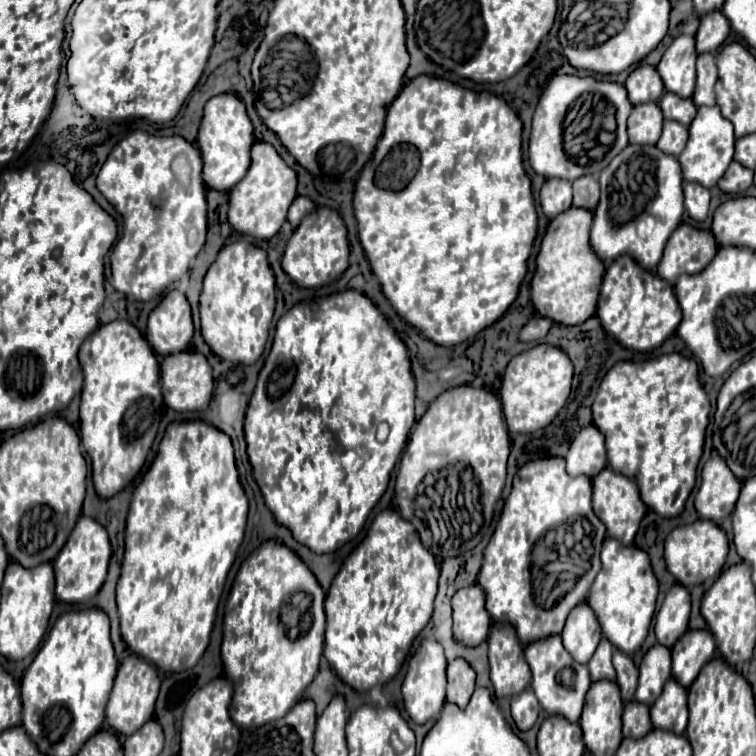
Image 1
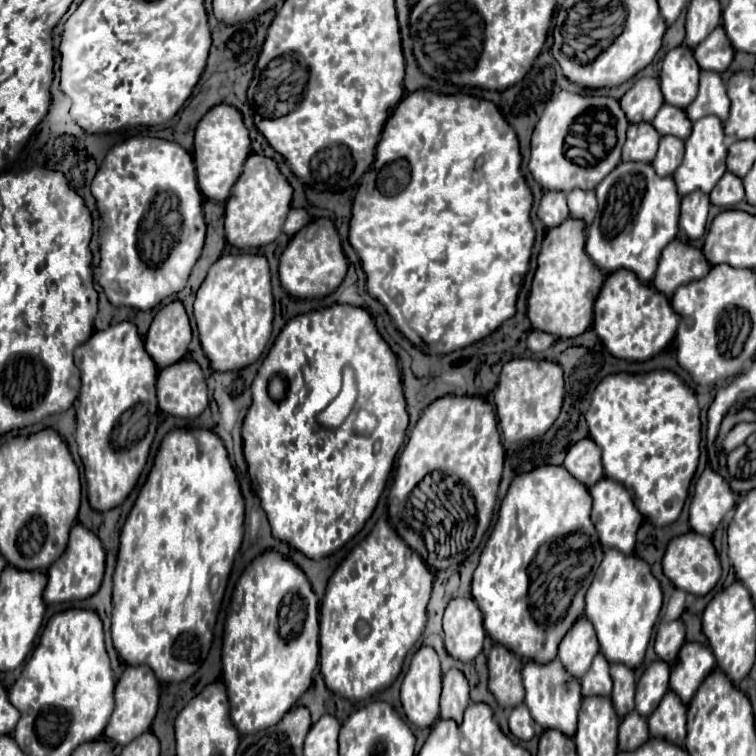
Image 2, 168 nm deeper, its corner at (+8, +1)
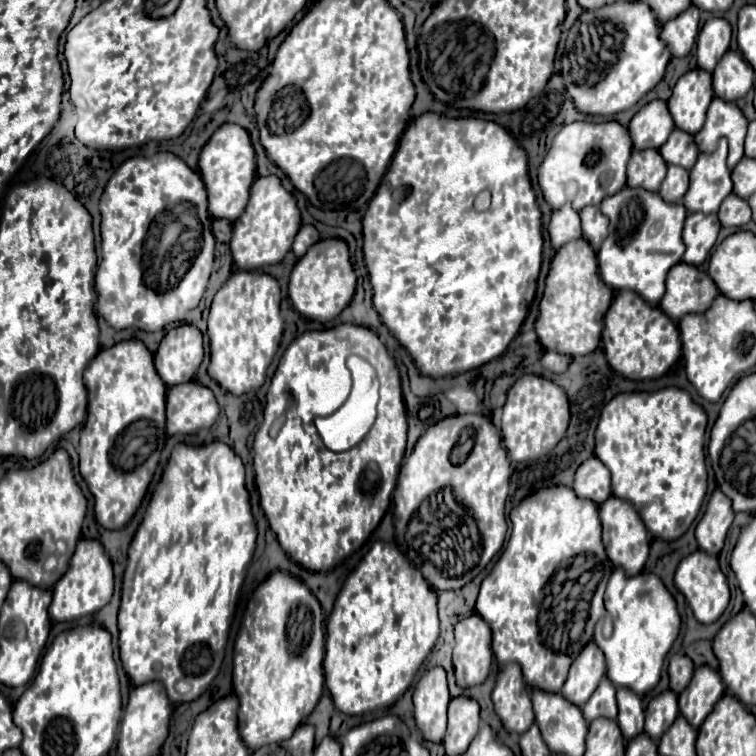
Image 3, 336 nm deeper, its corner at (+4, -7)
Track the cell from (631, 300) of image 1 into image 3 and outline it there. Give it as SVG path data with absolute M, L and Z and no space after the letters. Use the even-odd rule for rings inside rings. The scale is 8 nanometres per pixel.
M617 292L603 328L603 350L609 366L627 380L661 378L681 356L679 330L659 308L649 306L635 292Z

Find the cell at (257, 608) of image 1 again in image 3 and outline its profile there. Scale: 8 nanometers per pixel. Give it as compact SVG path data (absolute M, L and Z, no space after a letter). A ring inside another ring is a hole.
M273 572L249 600L249 624L235 646L233 656L233 688L239 698L239 734L249 750L259 750L265 744L289 740L295 728L317 706L323 692L323 616L317 598L297 578L285 572ZM295 604L313 606L311 648L303 648L301 656L291 656L287 646L287 620Z

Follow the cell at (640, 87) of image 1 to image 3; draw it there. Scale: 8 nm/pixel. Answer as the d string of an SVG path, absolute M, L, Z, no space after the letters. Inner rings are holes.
M653 100L633 116L627 130L635 150L659 150L667 142L673 128L675 124L667 110L667 104L663 100Z

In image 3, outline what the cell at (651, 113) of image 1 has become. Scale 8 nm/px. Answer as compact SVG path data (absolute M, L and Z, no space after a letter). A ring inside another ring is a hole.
M633 152L627 170L627 186L629 188L645 188L649 192L657 192L665 178L667 164L659 152Z

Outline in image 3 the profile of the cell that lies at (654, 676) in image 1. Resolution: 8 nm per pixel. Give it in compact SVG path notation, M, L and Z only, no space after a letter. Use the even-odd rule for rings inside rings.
M663 692L655 696L645 712L645 732L651 736L651 740L659 740L669 726L679 716L677 708L677 696L673 692Z

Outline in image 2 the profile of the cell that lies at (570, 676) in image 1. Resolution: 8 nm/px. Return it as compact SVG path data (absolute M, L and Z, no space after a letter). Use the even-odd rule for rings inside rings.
M555 658L547 664L527 662L523 666L523 686L525 686L525 704L533 716L533 720L543 728L561 730L565 736L573 736L577 728L577 712L581 704L581 684L575 676L563 668L563 664Z

